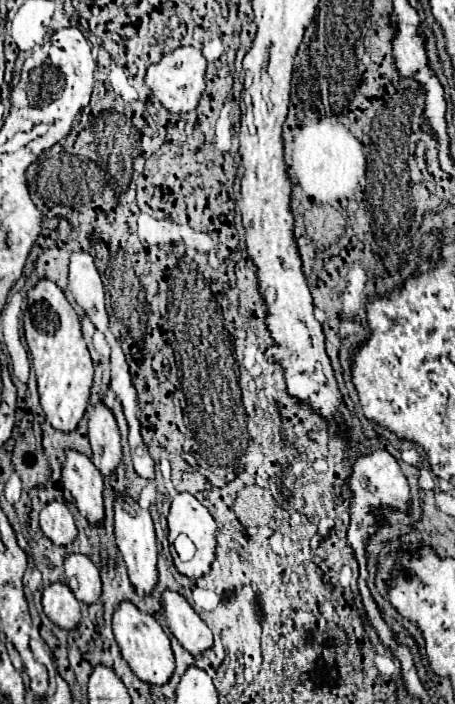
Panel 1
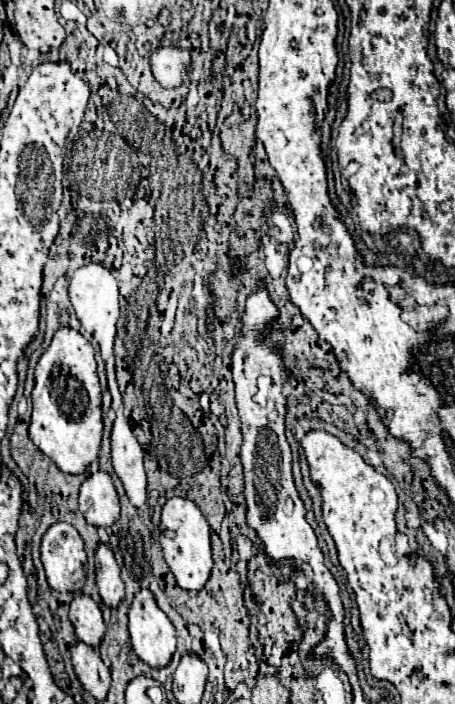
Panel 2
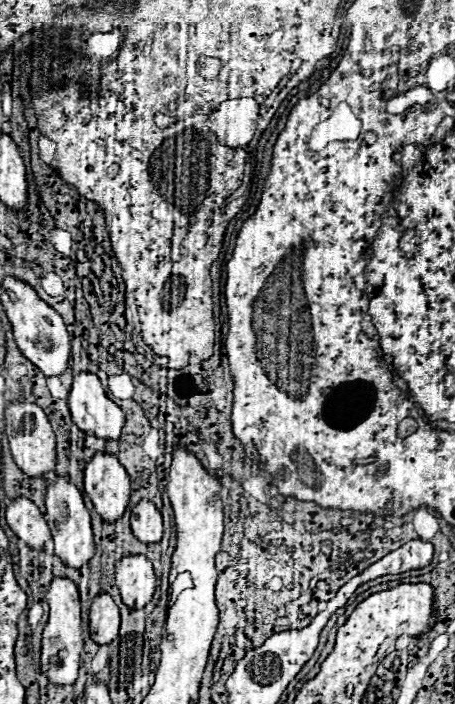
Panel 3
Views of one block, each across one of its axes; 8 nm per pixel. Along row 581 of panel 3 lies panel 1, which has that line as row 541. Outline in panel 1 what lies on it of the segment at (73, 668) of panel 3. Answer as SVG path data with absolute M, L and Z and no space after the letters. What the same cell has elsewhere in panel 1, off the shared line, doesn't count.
M52 500L42 508L40 526L42 526L42 532L54 544L62 544L62 546L70 544L78 534L74 518L72 518L72 512L60 500Z

